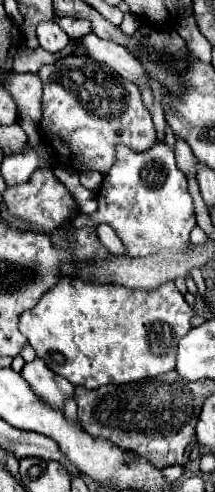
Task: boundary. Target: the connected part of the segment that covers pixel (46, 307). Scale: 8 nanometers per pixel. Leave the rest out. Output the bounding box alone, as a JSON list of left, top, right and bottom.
[18,276,194,390]

